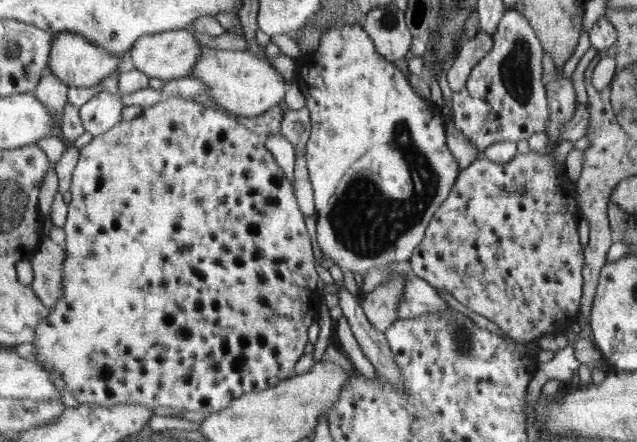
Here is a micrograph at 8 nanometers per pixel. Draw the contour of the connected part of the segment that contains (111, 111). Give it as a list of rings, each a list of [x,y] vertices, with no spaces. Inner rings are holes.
[[[101,91],[79,108],[83,129],[92,136],[109,132],[122,120],[122,97]]]

